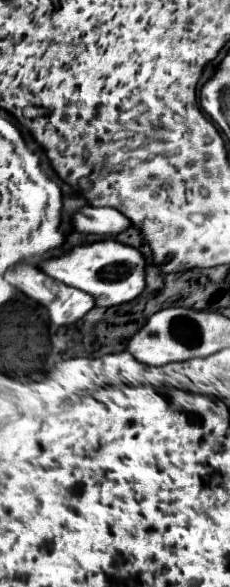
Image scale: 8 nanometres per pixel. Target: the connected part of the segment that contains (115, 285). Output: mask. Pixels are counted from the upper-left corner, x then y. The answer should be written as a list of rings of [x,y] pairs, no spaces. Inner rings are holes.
[[[112,238],[94,242],[94,244],[76,246],[70,252],[64,252],[56,258],[40,262],[38,268],[44,274],[48,274],[68,286],[74,286],[86,294],[92,294],[92,298],[96,298],[96,306],[104,306],[104,308],[134,300],[146,286],[142,254],[136,248],[126,246]]]

